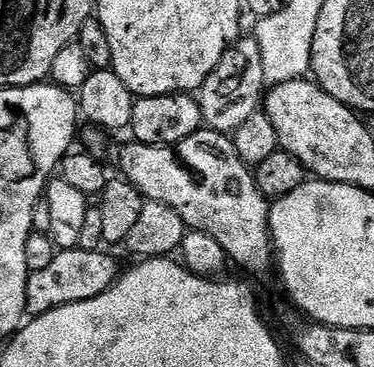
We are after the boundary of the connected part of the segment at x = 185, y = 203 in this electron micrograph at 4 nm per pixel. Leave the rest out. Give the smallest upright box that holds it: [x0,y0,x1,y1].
[119,127,272,273]

